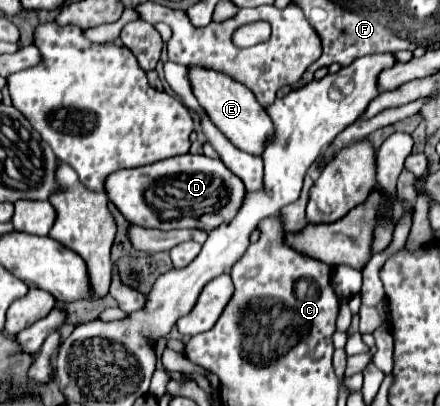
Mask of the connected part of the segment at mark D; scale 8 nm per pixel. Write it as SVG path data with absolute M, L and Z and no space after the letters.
M190 152L158 160L154 164L118 170L108 176L106 192L108 200L116 204L130 224L158 230L198 228L210 232L230 222L246 198L242 180L220 160Z

